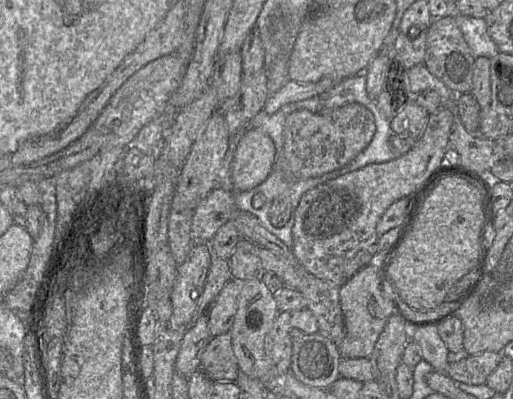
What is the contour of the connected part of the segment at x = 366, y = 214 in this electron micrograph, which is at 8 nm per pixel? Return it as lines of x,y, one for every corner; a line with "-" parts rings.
439,108
429,115
423,135
409,151
387,162
368,164
307,191
295,209
292,228
293,246
291,249
303,267
317,278
341,287
363,267
375,263
378,260
379,239
376,228
381,216
391,204
405,198
418,187
445,159
445,153
450,148
449,139
455,120
454,109

